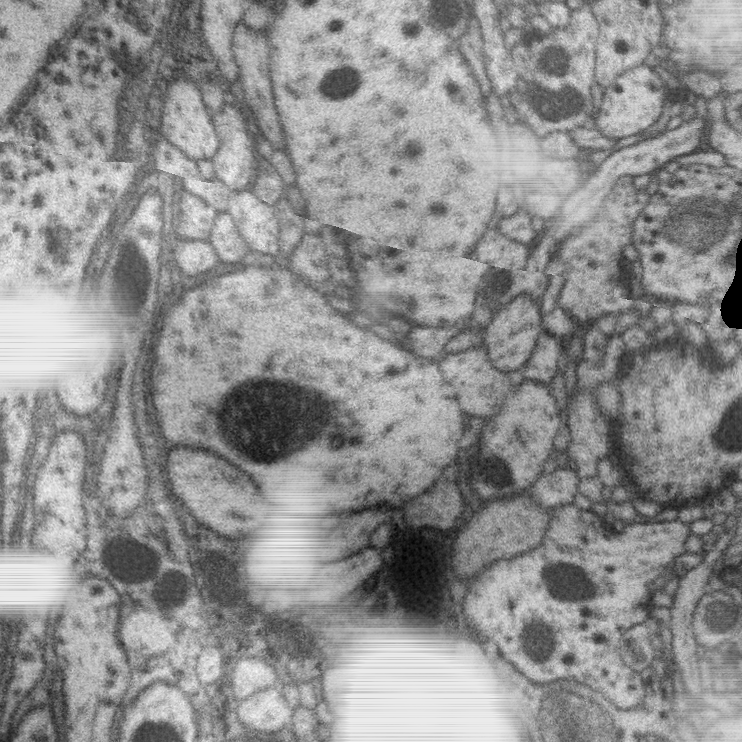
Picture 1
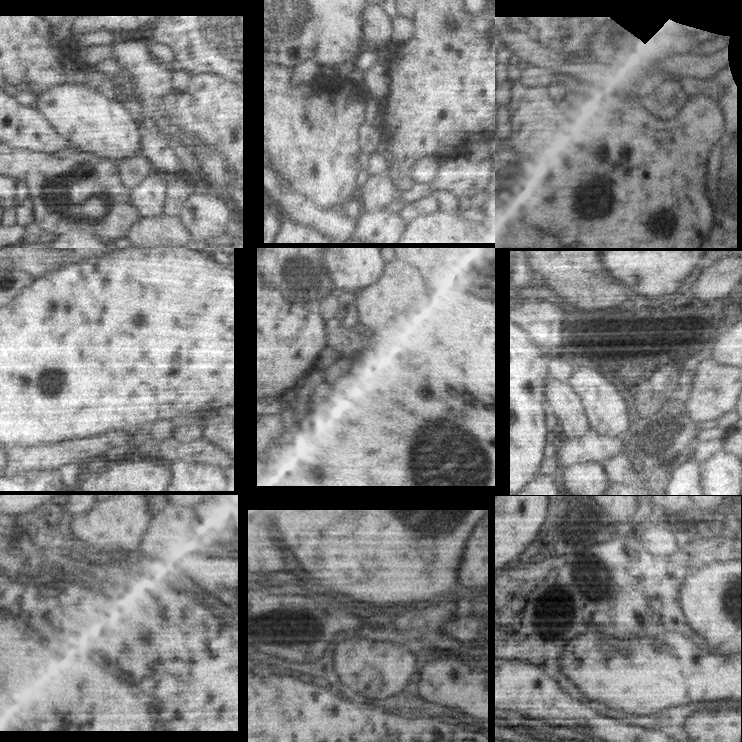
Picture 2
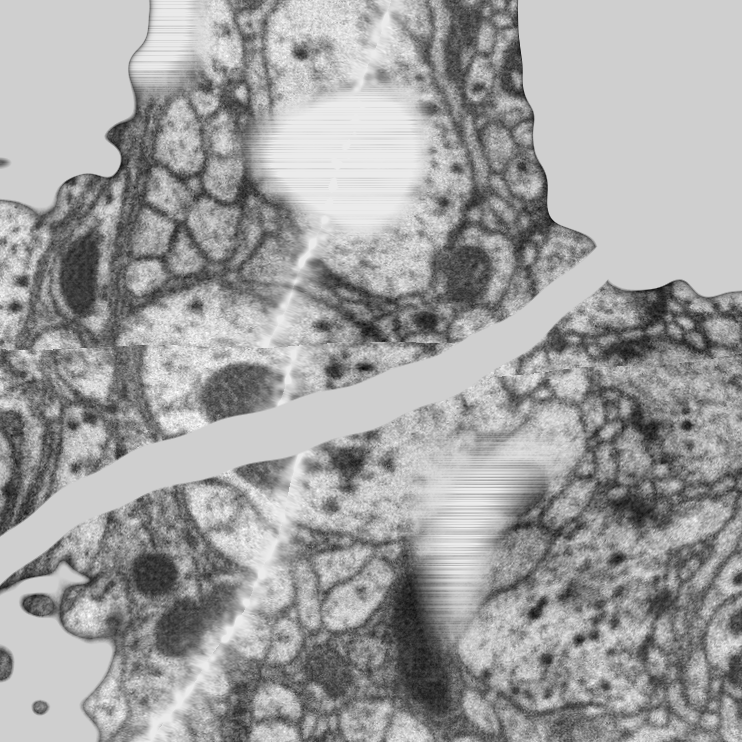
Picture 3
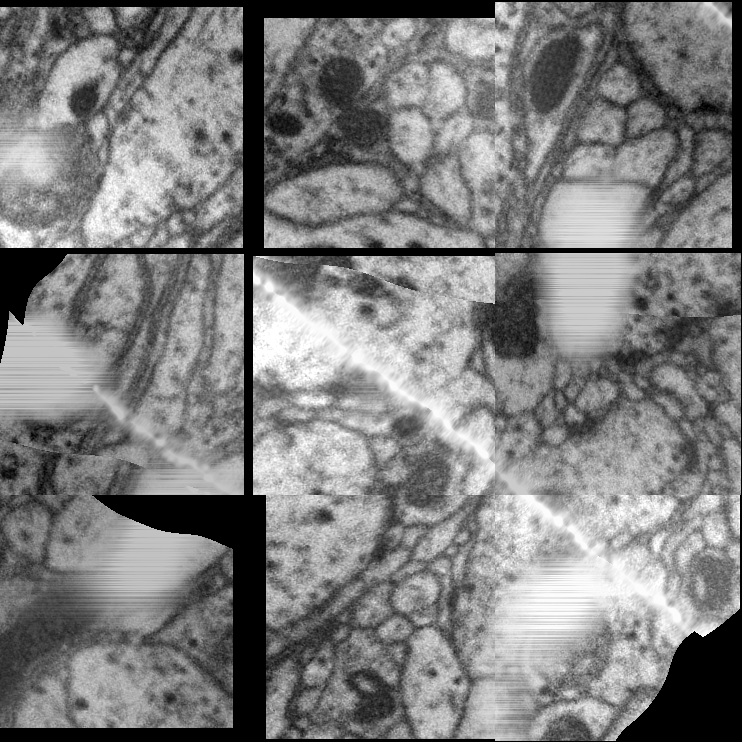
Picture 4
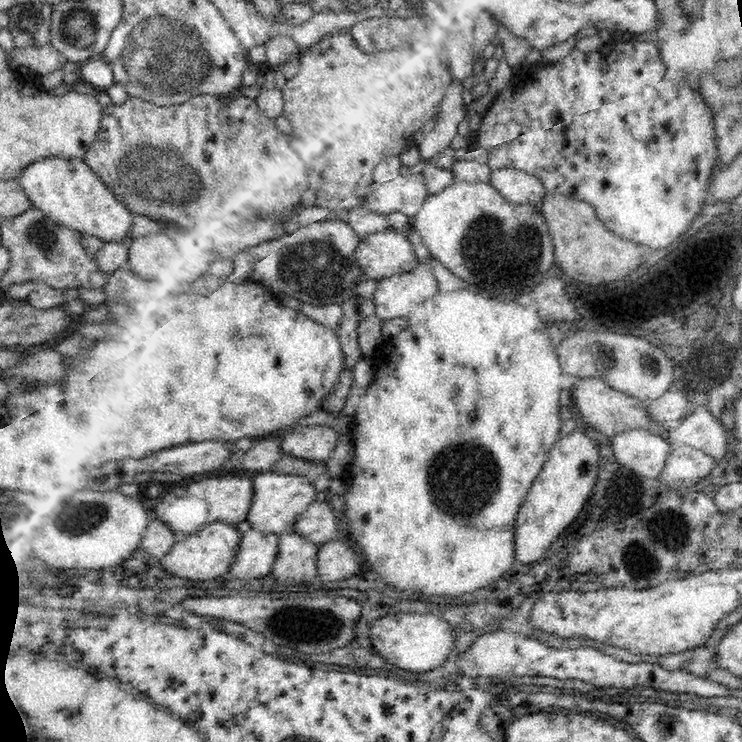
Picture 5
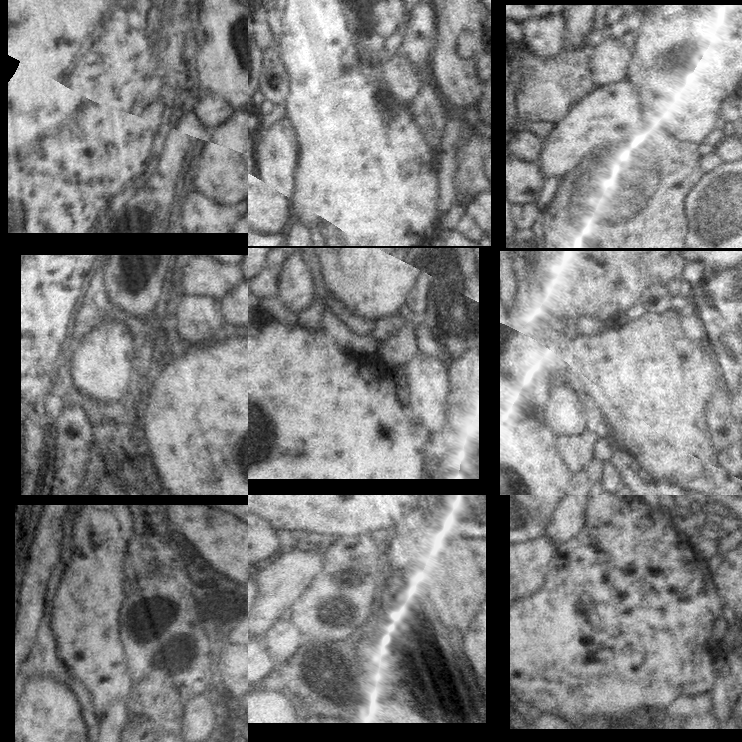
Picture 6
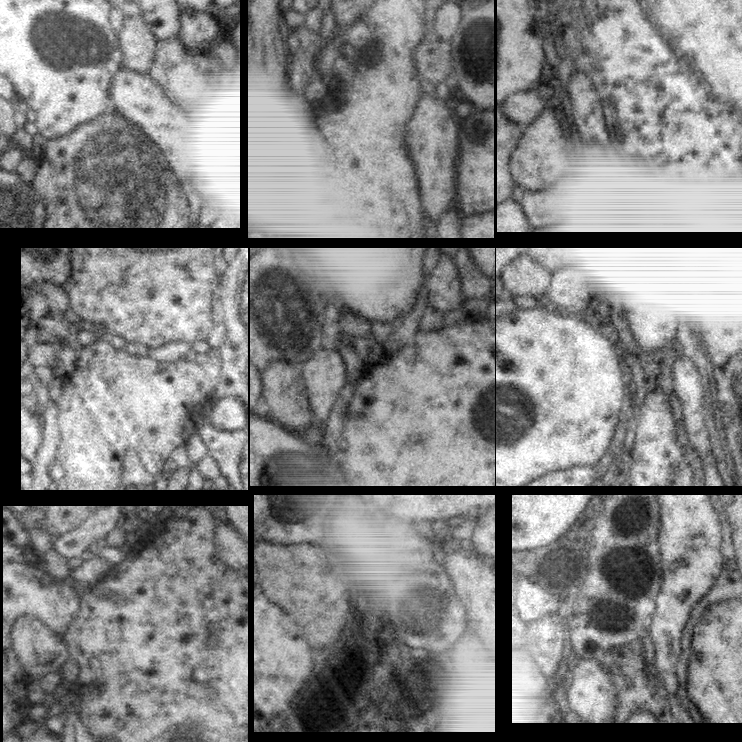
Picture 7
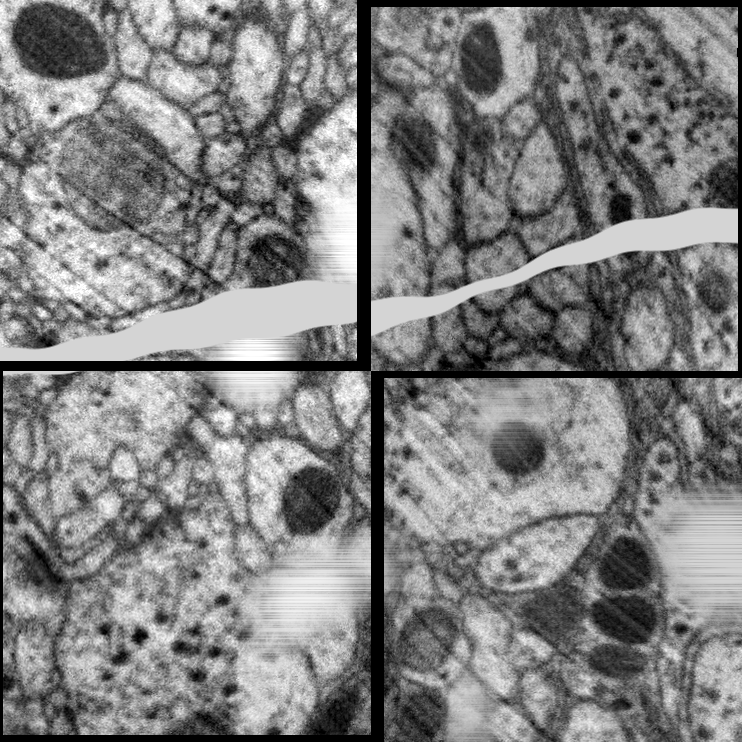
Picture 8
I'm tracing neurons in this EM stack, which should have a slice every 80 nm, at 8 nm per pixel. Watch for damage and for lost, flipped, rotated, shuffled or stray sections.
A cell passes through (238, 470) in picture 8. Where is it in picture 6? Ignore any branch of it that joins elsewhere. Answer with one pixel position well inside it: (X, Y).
(579, 450)

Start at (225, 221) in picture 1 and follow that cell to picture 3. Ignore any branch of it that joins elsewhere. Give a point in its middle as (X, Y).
(184, 259)

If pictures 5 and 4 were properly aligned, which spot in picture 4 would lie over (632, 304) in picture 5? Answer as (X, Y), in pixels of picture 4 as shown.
(12, 653)

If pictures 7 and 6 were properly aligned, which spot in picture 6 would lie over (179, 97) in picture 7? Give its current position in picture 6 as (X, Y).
(555, 112)

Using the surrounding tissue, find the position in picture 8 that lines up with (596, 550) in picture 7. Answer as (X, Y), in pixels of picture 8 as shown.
(590, 595)

